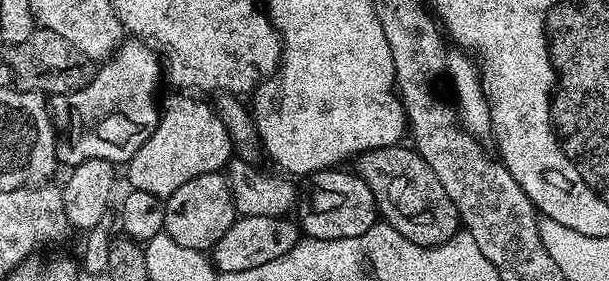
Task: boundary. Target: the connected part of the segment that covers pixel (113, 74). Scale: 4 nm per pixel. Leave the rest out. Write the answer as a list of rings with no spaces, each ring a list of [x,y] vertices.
[[[130,38],[121,43],[114,55],[95,71],[88,86],[71,92],[68,96],[50,96],[48,104],[52,109],[54,130],[58,138],[59,165],[73,166],[80,162],[88,162],[92,158],[128,162],[132,154],[136,154],[136,150],[140,150],[140,146],[144,146],[144,142],[148,142],[148,138],[152,138],[152,134],[158,128],[158,83],[161,80],[164,80],[164,68],[160,63],[159,53],[149,43],[138,38]]]

